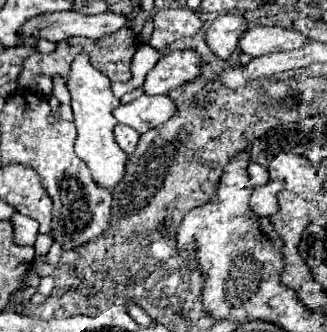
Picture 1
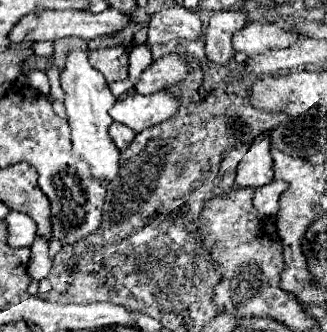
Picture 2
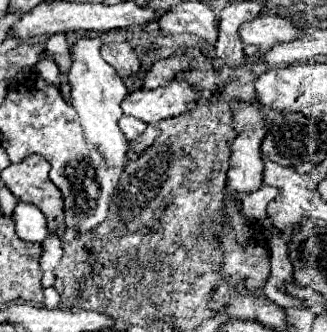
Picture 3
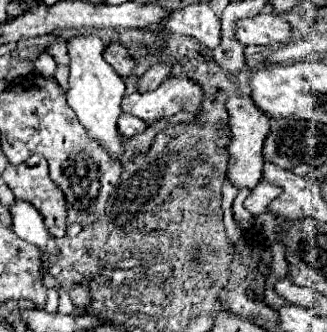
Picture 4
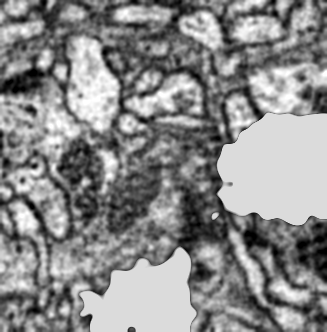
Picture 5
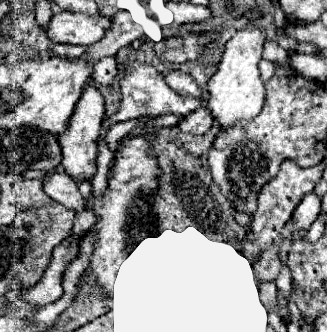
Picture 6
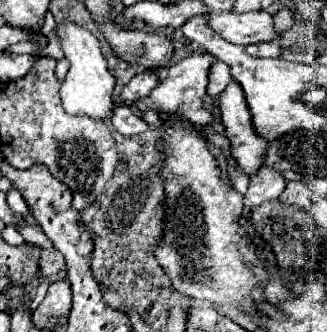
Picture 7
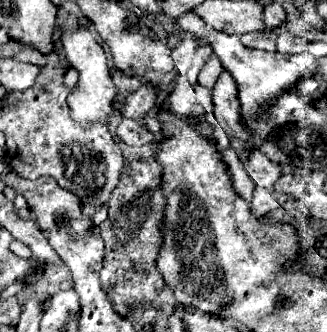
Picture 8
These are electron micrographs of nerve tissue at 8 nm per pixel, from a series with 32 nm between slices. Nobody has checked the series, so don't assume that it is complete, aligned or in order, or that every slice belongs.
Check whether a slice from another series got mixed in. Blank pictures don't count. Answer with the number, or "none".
none

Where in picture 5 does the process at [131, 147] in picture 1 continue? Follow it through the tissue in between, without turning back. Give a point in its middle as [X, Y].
[128, 124]

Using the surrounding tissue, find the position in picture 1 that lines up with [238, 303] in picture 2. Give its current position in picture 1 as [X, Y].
[234, 302]

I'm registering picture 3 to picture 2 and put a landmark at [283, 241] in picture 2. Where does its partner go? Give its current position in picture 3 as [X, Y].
[272, 248]

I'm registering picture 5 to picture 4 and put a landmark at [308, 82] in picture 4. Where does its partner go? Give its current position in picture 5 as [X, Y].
[308, 82]

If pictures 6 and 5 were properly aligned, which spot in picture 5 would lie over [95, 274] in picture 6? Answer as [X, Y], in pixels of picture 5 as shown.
[231, 274]

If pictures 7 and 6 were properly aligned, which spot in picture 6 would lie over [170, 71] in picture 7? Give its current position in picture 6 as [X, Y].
[156, 71]

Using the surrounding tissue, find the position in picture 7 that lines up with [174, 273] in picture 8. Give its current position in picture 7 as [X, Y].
[167, 263]

